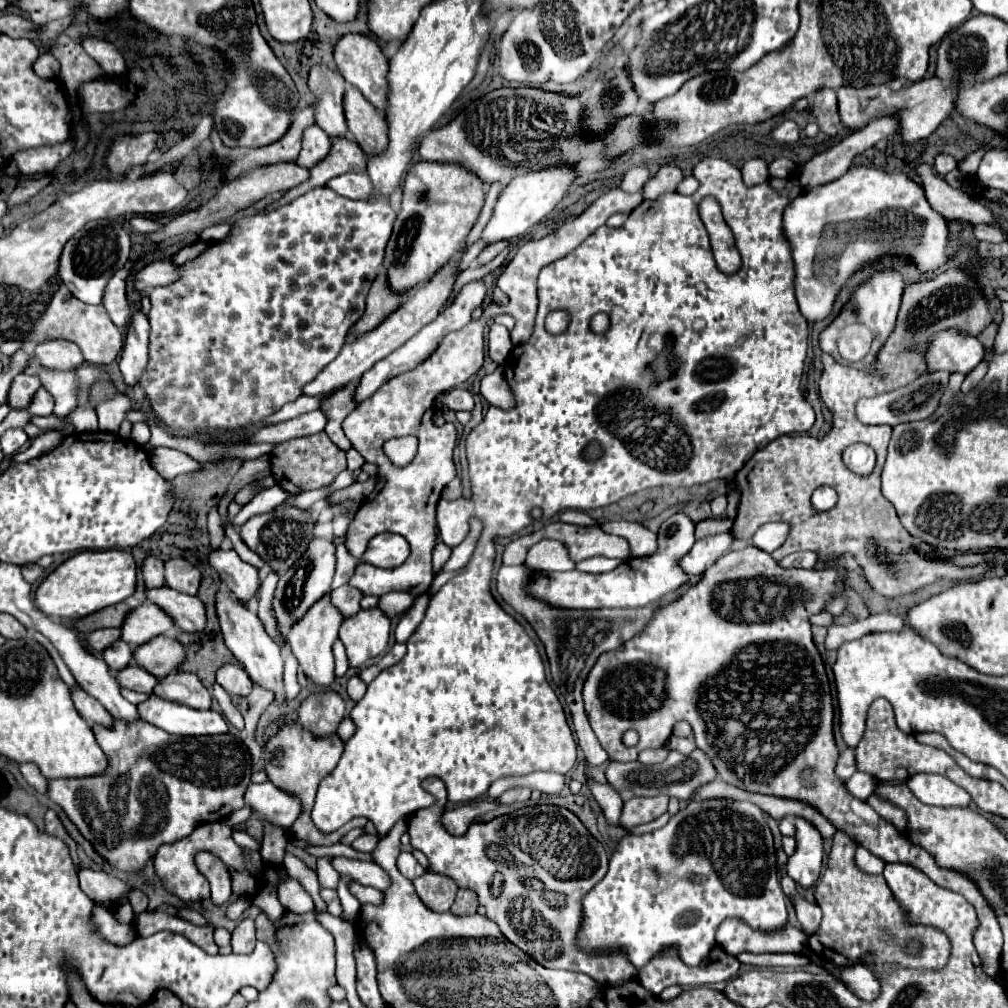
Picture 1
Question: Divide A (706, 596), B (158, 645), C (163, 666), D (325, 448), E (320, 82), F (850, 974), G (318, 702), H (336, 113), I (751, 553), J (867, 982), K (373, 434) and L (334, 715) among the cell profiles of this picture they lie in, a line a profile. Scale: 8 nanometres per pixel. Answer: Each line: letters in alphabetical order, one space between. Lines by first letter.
A I
B C
D
E H
F J
G L
K

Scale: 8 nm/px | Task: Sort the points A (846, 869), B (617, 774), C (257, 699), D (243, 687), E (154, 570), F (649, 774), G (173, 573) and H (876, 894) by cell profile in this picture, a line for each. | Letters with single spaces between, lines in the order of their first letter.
A H
B F
C
D
E
G

